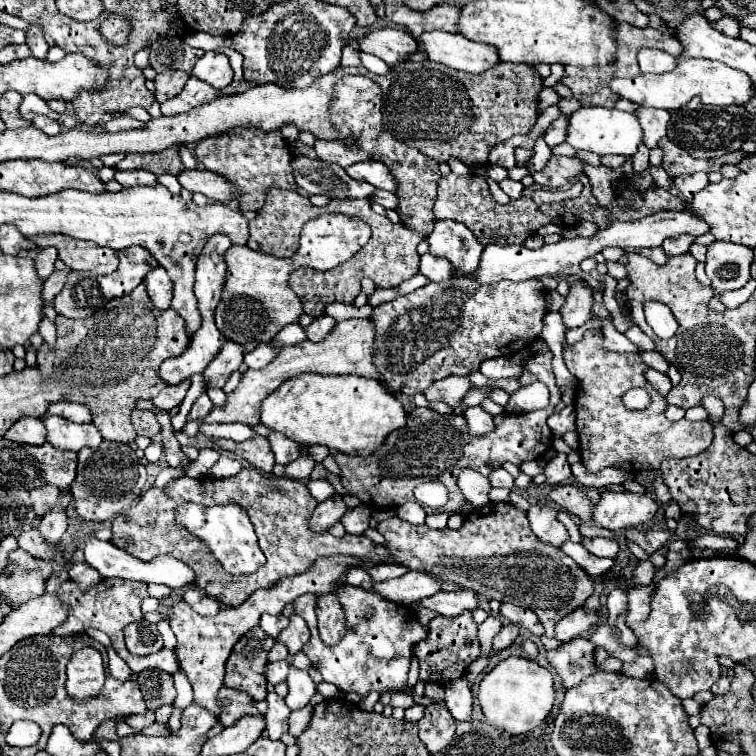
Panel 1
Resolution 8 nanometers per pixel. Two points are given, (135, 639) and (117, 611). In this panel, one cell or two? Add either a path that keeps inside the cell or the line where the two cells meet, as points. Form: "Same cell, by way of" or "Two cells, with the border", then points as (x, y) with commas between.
Two cells, with the border (143, 618), (124, 627), (123, 634), (128, 651), (135, 656), (146, 656), (157, 653), (163, 648)

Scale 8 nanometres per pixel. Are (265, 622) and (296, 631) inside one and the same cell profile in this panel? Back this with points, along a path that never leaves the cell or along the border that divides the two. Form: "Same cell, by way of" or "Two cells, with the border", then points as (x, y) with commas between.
Two cells, with the border (278, 640), (280, 633), (282, 633), (282, 631), (286, 629), (286, 627), (290, 624), (289, 618)

